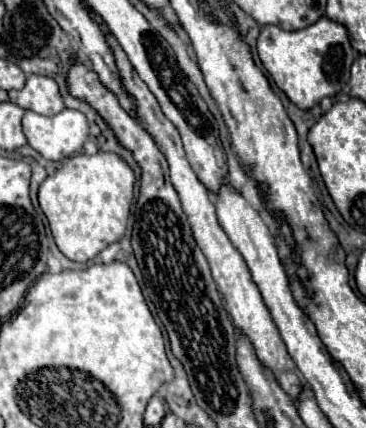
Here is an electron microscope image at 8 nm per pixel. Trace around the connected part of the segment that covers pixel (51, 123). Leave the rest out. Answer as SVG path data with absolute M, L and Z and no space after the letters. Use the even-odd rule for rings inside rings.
M63 109L51 117L25 111L23 133L29 145L47 161L63 161L83 147L89 127L81 111Z

